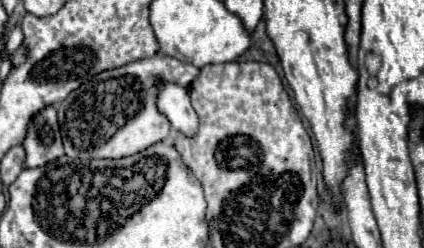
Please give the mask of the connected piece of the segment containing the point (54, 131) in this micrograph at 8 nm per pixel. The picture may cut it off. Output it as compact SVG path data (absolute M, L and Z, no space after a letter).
M54 106L42 108L28 124L26 138L22 142L26 150L26 166L38 168L64 154L58 112Z

